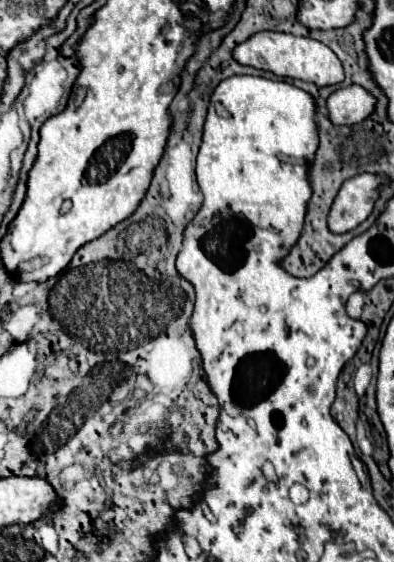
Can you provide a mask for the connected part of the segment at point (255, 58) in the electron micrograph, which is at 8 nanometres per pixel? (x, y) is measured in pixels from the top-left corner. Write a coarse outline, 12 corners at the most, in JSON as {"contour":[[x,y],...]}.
{"contour":[[275,31],[235,47],[241,65],[323,85],[343,81],[321,41]]}

